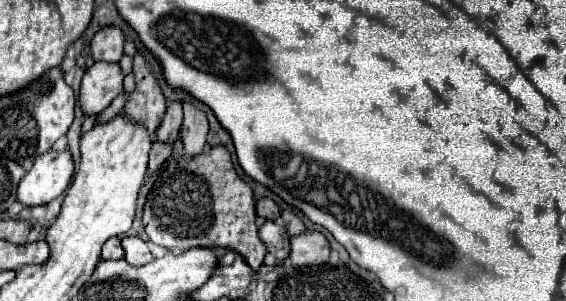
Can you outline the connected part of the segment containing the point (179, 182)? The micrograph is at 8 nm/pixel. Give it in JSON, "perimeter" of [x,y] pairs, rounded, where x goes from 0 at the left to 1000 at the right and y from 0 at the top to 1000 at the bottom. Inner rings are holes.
{"perimeter":[[[390,478],[334,532],[299,525],[277,578],[253,698],[253,751],[270,811],[323,837],[345,817],[401,817],[422,837],[447,897],[458,897],[472,824],[458,791],[451,724],[447,631],[419,585],[408,512]]]}

